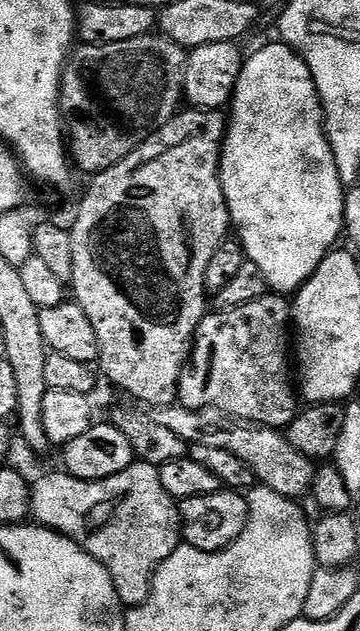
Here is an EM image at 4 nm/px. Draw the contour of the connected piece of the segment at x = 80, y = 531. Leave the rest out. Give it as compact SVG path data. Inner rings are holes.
M135 461L130 467L123 469L123 473L115 473L115 477L99 481L83 481L64 469L58 469L43 476L38 483L34 482L31 490L32 518L40 526L75 541L88 555L95 557L95 561L102 563L107 573L111 573L115 593L126 608L137 607L147 601L159 565L163 565L163 561L167 561L167 557L171 557L171 553L182 546L178 500L173 499L167 489L163 489L160 470L150 463Z

